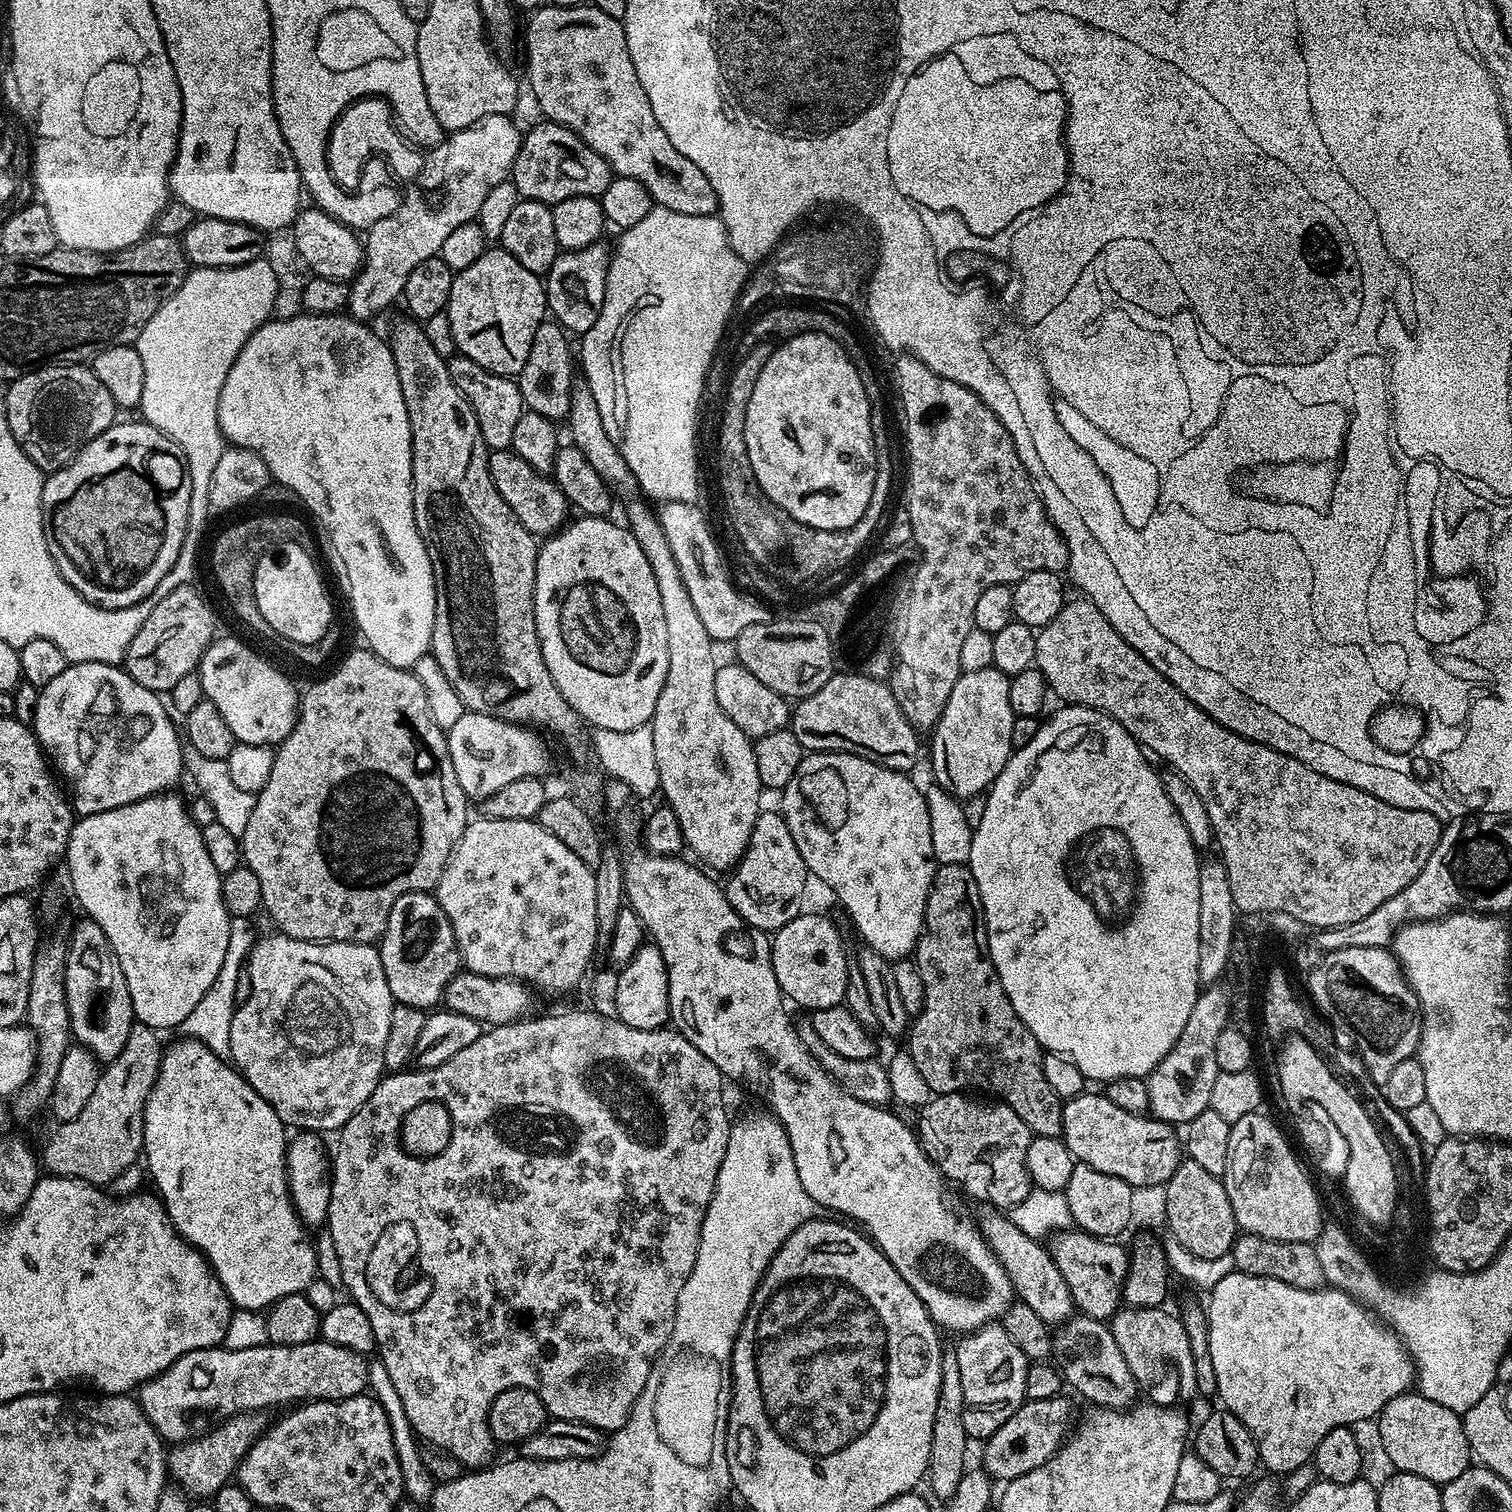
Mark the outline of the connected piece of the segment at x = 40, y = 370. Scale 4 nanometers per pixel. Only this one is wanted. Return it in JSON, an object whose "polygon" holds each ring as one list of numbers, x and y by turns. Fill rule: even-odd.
{"polygon":[[84,364,37,366,33,372,11,381,6,388,6,422,10,422,10,434,14,434,18,446,22,446,30,462,34,462,45,474,66,467,77,452,82,451,94,438,98,438,98,434,102,434,117,423,116,415,118,409,114,398,110,398,106,386,98,382,91,367]]}

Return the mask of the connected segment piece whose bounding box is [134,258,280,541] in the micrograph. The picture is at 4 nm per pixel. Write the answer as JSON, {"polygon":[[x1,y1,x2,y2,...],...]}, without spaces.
{"polygon":[[268,258,251,260,242,266,233,268,197,268,189,271,188,277,178,286,178,290,146,322,142,334,136,339,135,347,142,358,142,398,139,415,143,423,154,426,166,438,170,438,182,450,184,461,190,474,190,510,188,511,188,529,192,536,203,541,206,536,204,523,208,520,210,507,211,478,214,466,226,449,226,441,218,426,218,398,222,386,226,386,226,374,234,366,234,358,246,346,250,334,273,319,276,308,276,295,280,292,280,280,272,269]]}

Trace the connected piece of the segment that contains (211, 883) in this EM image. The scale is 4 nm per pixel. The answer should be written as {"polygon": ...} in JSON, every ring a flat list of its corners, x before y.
{"polygon":[[171,791,161,792,159,796,147,796,138,802,118,806,114,810,102,810,102,814,79,817,73,823,66,853,68,880,72,883,72,892,76,895,81,910,84,911,81,913,87,919,98,922,98,926,102,926,102,934,106,934,106,938,110,941,110,950,114,950,118,958,118,966,122,966,122,974,126,974,126,990,130,990,133,1017,139,1023,157,1030,179,1029,180,1024,186,1022,186,1017,194,1011,194,1006,198,1006,198,1001,206,995,206,990,210,990,214,978,218,978,218,969,226,959,226,946,230,943,230,922,232,921,222,902,222,873,214,866,214,862,210,862,204,833,192,821,192,814,186,800,184,804,182,797,172,795,176,794]]}

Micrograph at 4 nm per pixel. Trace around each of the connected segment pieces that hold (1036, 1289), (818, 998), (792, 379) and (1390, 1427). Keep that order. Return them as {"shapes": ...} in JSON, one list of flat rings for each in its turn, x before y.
{"shapes":[[[984,1210,978,1216,978,1227,985,1242,994,1250,998,1262,1006,1270,1012,1283,1013,1293,1018,1300,1030,1306,1048,1326,1059,1326,1073,1315,1074,1305,1070,1286,1066,1286,1066,1278,1062,1278,1062,1270,1054,1262,1051,1251,1041,1241,1030,1238,1014,1226,1011,1215,1000,1210]],[[824,916,794,917,771,937,774,978,778,978,780,991,800,1008,815,1010,844,1004,848,985,850,960,844,957,844,944,840,932]],[[804,332,777,343,748,396,744,421,746,452,756,485,770,503,816,532,841,532,862,518,874,490,876,473,870,402,854,362,834,338]],[[1409,1390,1403,1392,1398,1398,1386,1402,1378,1417,1380,1424,1380,1444,1388,1455,1388,1460,1395,1471,1406,1474,1418,1474,1418,1478,1430,1478,1430,1482,1438,1485,1446,1485,1454,1482,1458,1474,1462,1474,1470,1466,1473,1459,1472,1451,1466,1442,1466,1430,1462,1416,1446,1406,1439,1405,1437,1401,1430,1401,1419,1391]]]}

